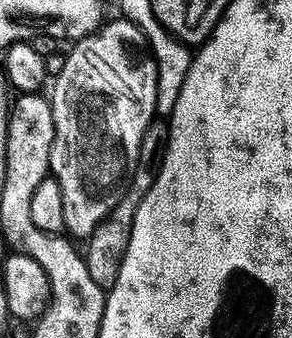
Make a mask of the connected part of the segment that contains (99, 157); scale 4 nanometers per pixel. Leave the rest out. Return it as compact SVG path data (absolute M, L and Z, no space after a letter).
M122 16L85 38L76 39L53 82L51 105L55 120L55 136L51 144L49 173L63 192L65 230L74 239L88 240L95 228L112 212L125 195L125 187L137 171L139 144L149 125L155 121L157 74L156 62L144 32Z

